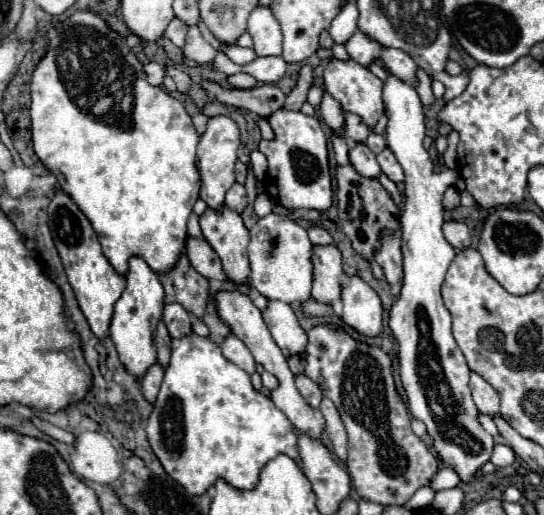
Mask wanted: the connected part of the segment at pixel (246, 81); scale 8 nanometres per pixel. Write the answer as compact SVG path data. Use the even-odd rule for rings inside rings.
M237 73L237 75L229 77L229 85L237 87L237 89L253 89L259 85L259 81L247 73Z

